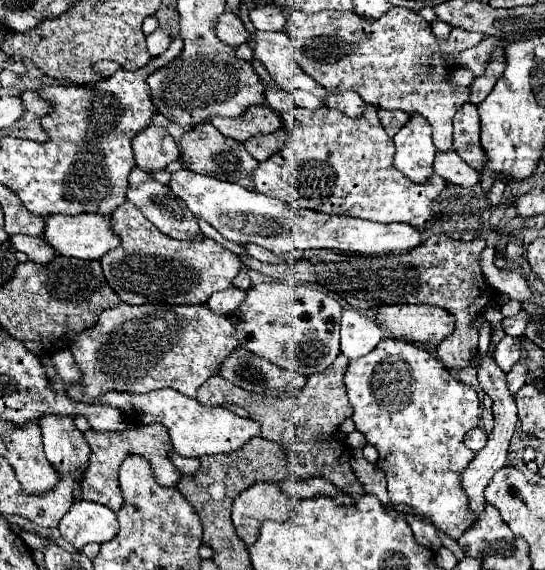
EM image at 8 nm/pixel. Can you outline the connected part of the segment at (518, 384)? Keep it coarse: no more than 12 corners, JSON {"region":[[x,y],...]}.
{"region":[[516,366],[506,382],[512,396],[526,384],[528,366]]}

